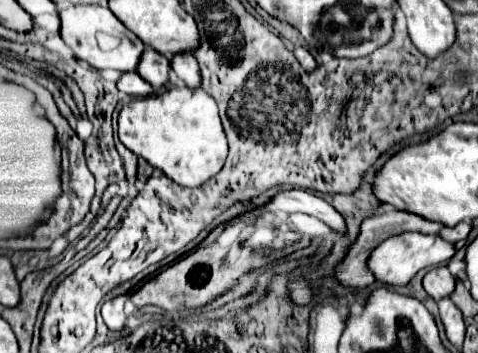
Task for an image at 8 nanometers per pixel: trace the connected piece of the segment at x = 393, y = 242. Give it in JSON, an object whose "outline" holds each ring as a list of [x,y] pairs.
{"outline":[[[401,233],[401,235],[391,235],[389,239],[383,241],[385,249],[379,245],[375,247],[375,251],[371,251],[367,265],[373,265],[373,277],[375,281],[383,283],[383,285],[393,285],[393,287],[403,287],[407,285],[417,271],[425,269],[425,267],[435,267],[435,265],[443,265],[445,261],[449,261],[455,255],[455,247],[441,239],[439,235],[423,235],[423,233]]]}

